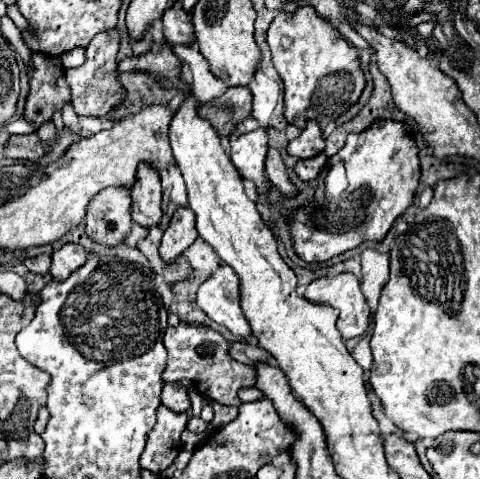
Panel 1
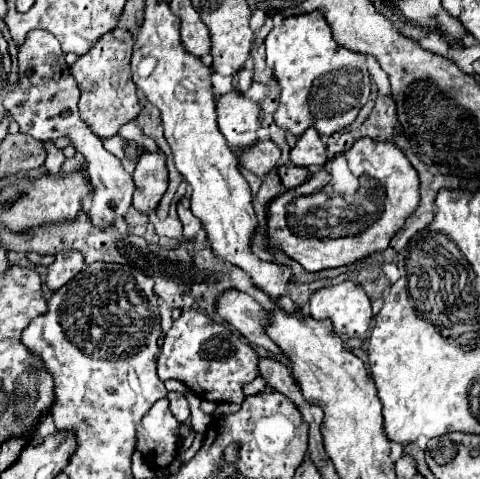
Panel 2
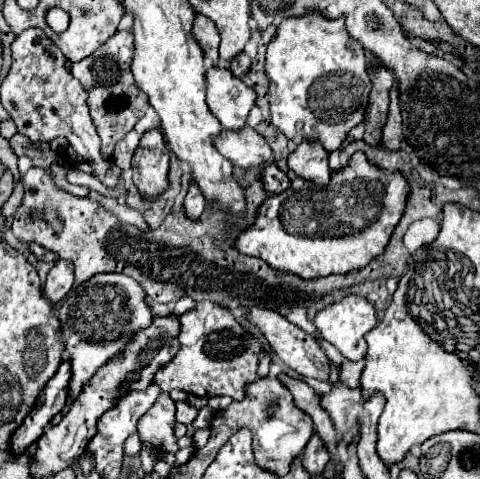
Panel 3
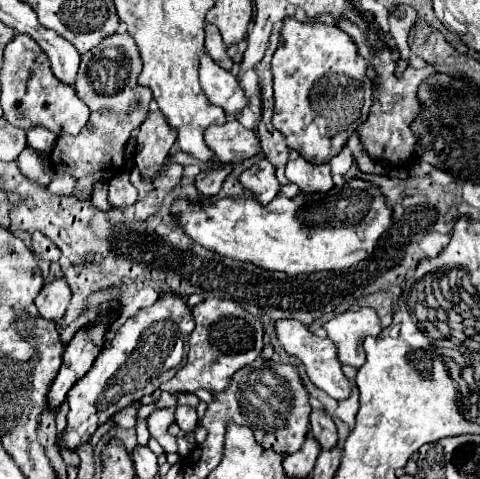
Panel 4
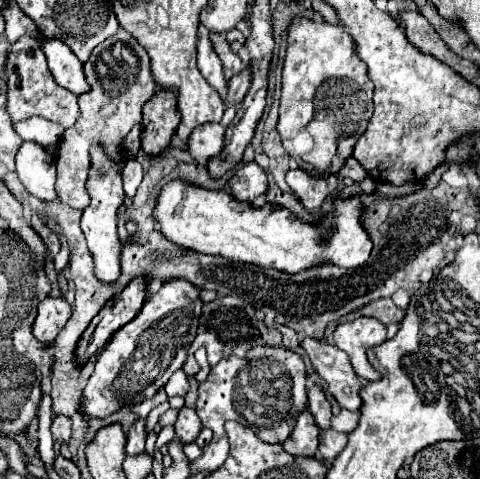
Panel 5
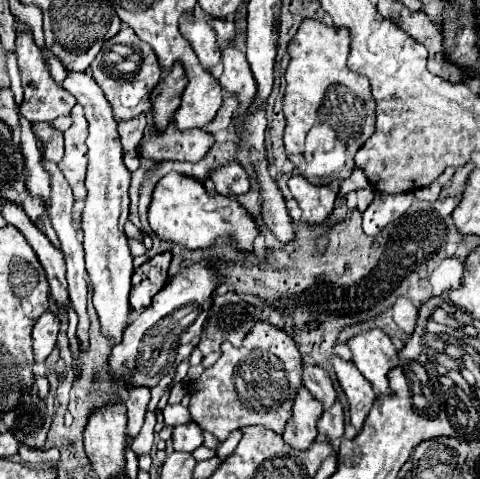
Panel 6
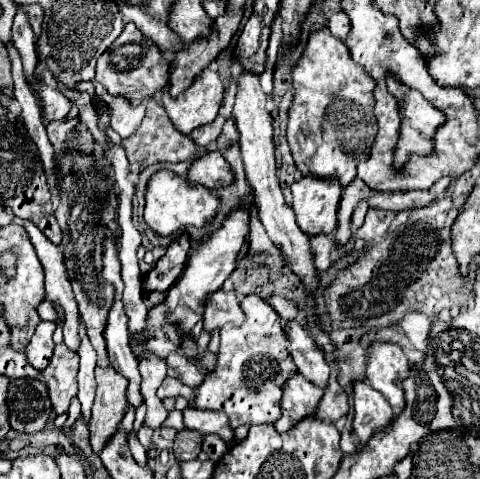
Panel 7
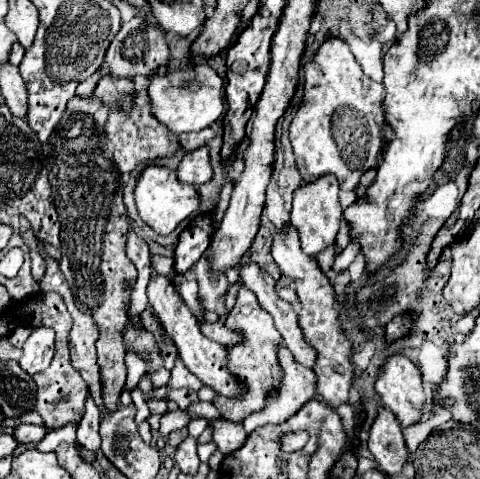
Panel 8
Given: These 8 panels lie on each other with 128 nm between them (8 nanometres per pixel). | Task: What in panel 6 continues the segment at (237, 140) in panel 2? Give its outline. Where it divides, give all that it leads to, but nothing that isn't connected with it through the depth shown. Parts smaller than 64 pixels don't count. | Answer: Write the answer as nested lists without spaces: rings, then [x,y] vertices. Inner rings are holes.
[[[184,16],[182,32],[184,32],[184,36],[188,36],[204,70],[210,72],[220,62],[218,38],[216,38],[216,32],[212,30],[212,26],[204,20],[196,20],[194,16]]]

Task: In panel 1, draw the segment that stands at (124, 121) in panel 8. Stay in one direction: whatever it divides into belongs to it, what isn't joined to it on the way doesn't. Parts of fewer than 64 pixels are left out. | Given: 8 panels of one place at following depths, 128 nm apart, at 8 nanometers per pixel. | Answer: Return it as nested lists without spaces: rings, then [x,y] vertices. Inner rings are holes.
[[[270,148],[270,150],[268,150],[268,164],[266,164],[266,168],[268,168],[268,176],[270,176],[272,184],[274,184],[282,194],[286,194],[286,196],[290,196],[290,198],[298,194],[296,186],[292,184],[288,172],[286,172],[284,160],[280,158],[280,152],[278,152],[276,148]]]

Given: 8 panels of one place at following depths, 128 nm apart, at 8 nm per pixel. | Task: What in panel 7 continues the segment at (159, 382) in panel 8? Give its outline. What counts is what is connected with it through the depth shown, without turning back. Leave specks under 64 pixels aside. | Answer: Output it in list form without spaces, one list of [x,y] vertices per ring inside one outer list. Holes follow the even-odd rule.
[[[167,376],[157,390],[158,398],[163,401],[169,397],[183,396],[187,399],[189,406],[194,400],[192,388],[184,385],[180,380]]]

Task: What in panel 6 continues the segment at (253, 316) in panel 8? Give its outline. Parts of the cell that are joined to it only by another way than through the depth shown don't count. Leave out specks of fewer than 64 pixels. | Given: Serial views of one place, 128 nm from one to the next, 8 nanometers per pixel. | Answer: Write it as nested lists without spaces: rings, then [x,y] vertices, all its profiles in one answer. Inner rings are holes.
[[[256,322],[256,328],[244,338],[240,348],[224,344],[218,362],[204,370],[200,378],[190,382],[190,414],[192,420],[224,442],[232,430],[260,424],[276,434],[284,432],[292,416],[292,404],[302,388],[302,356],[294,340],[272,324]]]

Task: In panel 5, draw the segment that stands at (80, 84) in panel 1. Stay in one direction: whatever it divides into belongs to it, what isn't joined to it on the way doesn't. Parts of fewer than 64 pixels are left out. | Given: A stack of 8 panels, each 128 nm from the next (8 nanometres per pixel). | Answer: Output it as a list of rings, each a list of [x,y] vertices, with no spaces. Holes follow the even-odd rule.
[[[122,28],[92,50],[88,62],[84,62],[84,76],[86,82],[90,84],[90,90],[78,96],[80,120],[62,134],[54,150],[54,162],[58,170],[56,198],[78,210],[84,210],[90,204],[86,182],[90,172],[92,144],[100,142],[104,146],[104,152],[110,158],[114,158],[122,168],[124,166],[124,158],[120,156],[122,140],[140,122],[142,106],[152,98],[156,90],[156,84],[152,84],[148,54],[136,42],[136,38],[132,38]]]

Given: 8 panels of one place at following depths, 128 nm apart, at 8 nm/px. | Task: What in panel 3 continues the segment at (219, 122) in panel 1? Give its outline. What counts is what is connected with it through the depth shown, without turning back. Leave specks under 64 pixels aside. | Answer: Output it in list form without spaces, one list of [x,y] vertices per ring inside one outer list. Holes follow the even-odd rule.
[[[240,54],[236,56],[236,60],[230,62],[230,72],[236,76],[236,78],[244,78],[248,72],[250,72],[250,58],[246,54]]]

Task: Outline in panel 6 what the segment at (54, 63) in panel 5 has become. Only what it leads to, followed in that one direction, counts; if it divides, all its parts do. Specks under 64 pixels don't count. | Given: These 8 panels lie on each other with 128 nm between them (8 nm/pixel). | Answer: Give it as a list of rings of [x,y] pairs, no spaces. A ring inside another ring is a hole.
[[[66,72],[66,78],[62,82],[62,88],[66,88],[78,104],[84,106],[88,124],[90,124],[90,136],[86,140],[88,146],[88,174],[86,174],[86,206],[82,212],[82,232],[84,232],[84,252],[86,252],[86,270],[90,276],[90,286],[94,290],[94,308],[98,310],[102,334],[112,338],[112,344],[120,342],[120,334],[128,326],[130,320],[130,304],[128,304],[128,292],[130,292],[130,278],[134,274],[132,266],[132,254],[126,244],[124,234],[124,222],[128,218],[128,186],[130,186],[130,172],[124,166],[120,136],[116,130],[116,120],[112,116],[112,108],[108,100],[104,98],[100,86],[94,82],[94,78],[88,72]]]

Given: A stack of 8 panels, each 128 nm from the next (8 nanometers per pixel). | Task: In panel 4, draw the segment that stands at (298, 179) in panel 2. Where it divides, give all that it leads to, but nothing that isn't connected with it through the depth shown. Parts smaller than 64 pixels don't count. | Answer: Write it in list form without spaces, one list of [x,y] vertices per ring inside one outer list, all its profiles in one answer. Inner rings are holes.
[[[260,158],[252,168],[240,174],[240,182],[246,190],[254,192],[260,202],[252,198],[224,198],[200,206],[178,200],[172,214],[178,216],[178,224],[198,244],[212,248],[220,256],[252,262],[264,270],[280,270],[288,276],[296,276],[356,266],[374,252],[376,242],[392,220],[388,200],[382,190],[368,180],[352,178],[342,188],[332,188],[328,194],[300,192],[296,198],[286,198],[278,196],[280,182],[276,178],[276,168],[268,164],[266,158]]]

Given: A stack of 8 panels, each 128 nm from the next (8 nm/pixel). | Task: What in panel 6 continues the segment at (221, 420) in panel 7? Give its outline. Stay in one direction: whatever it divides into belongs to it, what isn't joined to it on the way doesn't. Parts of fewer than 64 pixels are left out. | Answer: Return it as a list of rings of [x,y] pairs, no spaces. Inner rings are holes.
[[[168,404],[168,406],[162,410],[162,414],[164,414],[164,424],[166,424],[166,426],[177,426],[190,420],[190,412],[188,412],[188,408],[184,408],[182,404],[174,404],[174,406]]]

